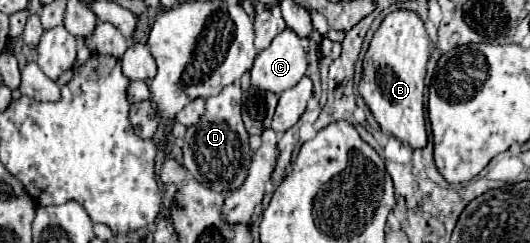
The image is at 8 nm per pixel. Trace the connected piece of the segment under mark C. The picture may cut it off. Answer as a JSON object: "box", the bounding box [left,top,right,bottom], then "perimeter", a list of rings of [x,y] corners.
{"box":[251,30,307,94],"perimeter":[[[283,30],[269,48],[257,54],[251,68],[251,84],[281,94],[293,88],[307,70],[307,52],[293,30]]]}

